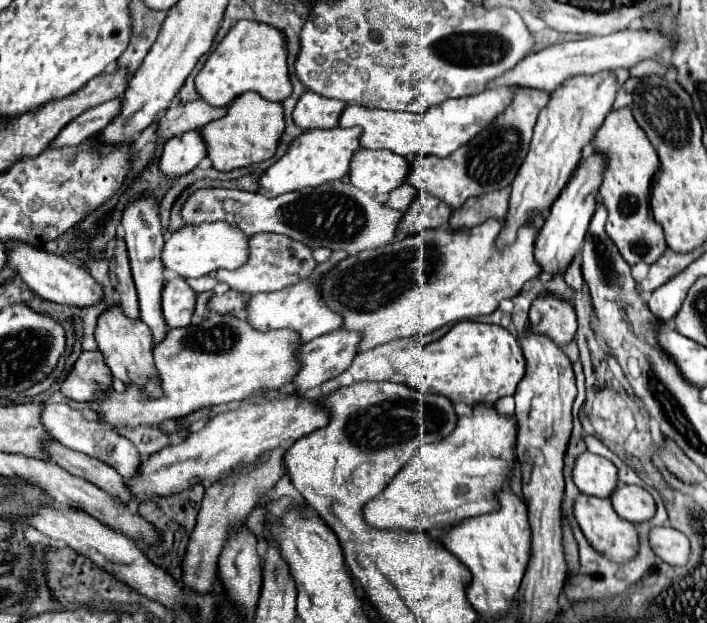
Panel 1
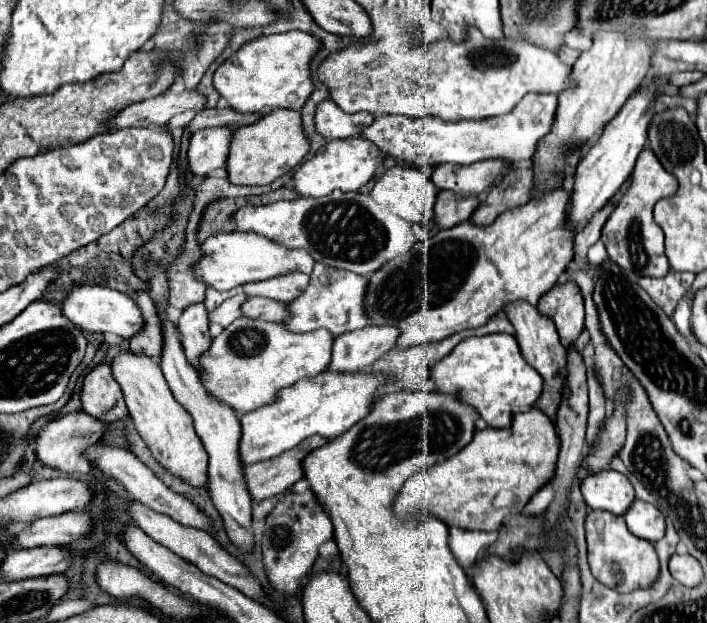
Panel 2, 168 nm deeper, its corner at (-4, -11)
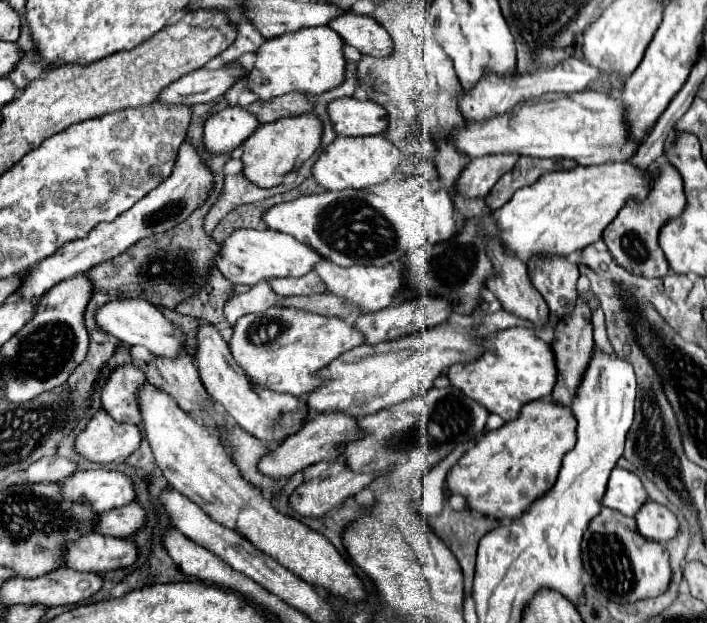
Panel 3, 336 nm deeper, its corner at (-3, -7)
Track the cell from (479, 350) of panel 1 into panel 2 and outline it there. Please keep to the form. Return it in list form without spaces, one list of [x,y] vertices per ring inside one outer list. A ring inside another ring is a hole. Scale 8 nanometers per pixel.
[[[509,333],[463,339],[431,369],[431,377],[437,391],[475,407],[489,427],[509,427],[515,409],[531,409],[543,391],[543,377],[523,359],[517,339]]]

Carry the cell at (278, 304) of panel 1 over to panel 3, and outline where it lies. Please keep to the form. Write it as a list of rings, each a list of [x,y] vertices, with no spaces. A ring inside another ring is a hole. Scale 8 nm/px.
[[[322,259],[314,271],[320,275],[324,287],[328,293],[338,295],[346,301],[346,305],[360,309],[362,313],[374,313],[380,311],[384,307],[388,307],[398,295],[396,291],[400,291],[402,283],[404,283],[404,275],[402,275],[402,267],[396,265],[388,265],[388,267],[364,267],[364,265],[354,265],[354,267],[338,267],[326,259]]]

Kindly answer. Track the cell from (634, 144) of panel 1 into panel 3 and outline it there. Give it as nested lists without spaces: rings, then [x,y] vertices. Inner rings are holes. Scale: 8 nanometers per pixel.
[[[652,165],[650,173],[652,181],[646,199],[630,199],[626,207],[618,211],[614,221],[604,229],[602,239],[608,245],[608,251],[612,253],[614,261],[626,271],[644,277],[664,277],[670,267],[662,249],[658,247],[658,231],[668,219],[678,217],[682,213],[686,205],[686,195],[682,187],[682,177],[672,165]]]

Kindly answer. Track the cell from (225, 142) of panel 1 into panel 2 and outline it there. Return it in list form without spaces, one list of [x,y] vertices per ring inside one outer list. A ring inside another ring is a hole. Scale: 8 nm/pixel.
[[[273,109],[261,121],[235,131],[227,161],[229,181],[233,185],[269,185],[299,165],[309,149],[311,143],[303,133],[301,115],[291,109]]]

